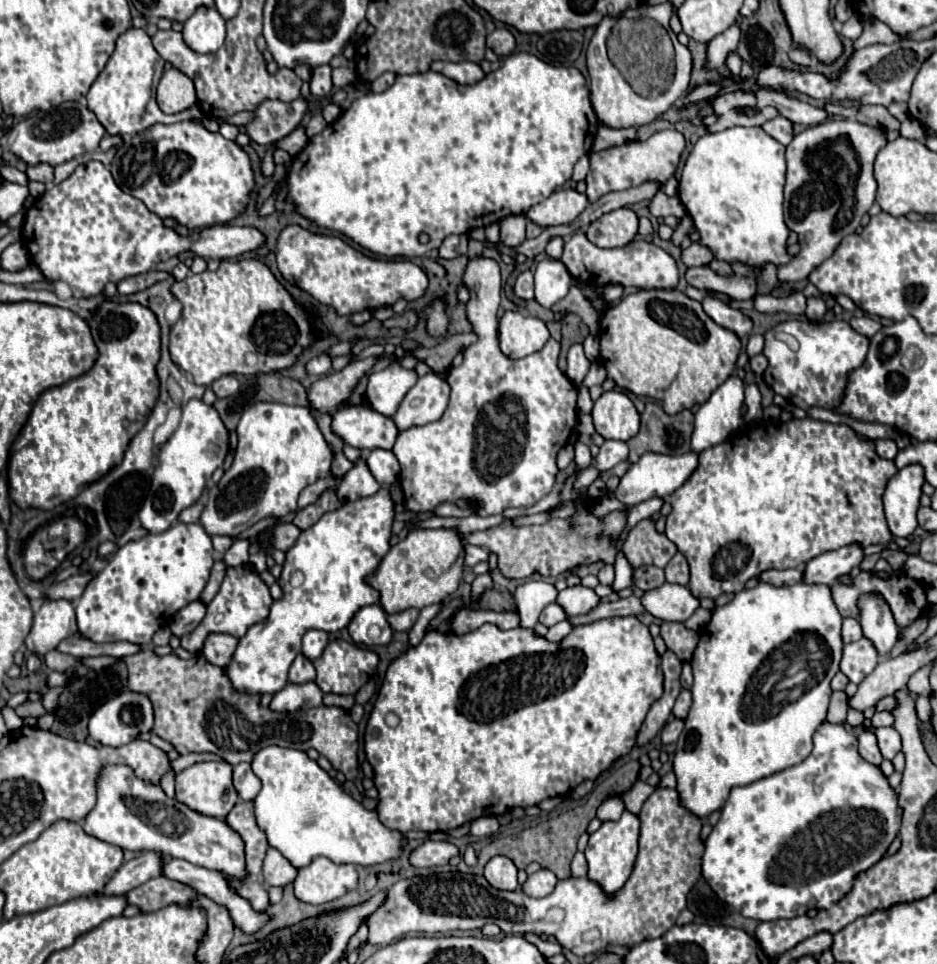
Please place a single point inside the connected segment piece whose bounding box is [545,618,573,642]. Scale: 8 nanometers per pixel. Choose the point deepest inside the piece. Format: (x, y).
(556, 633)

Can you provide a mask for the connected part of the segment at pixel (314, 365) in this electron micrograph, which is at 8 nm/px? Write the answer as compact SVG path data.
M321 354L321 356L311 358L309 364L307 364L307 372L309 374L315 374L315 376L327 374L329 370L331 370L331 356L327 356L327 354Z

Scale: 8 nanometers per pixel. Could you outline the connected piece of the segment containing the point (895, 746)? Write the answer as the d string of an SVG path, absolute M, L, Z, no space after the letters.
M875 728L873 734L877 736L879 750L885 760L893 760L895 754L901 750L901 738L895 728Z

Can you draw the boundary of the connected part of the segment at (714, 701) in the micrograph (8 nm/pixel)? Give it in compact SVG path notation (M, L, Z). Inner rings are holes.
M757 584L753 588L737 592L731 602L727 602L725 606L717 606L713 610L711 620L699 632L701 640L691 658L691 668L693 668L693 676L695 676L695 682L691 686L693 706L685 718L685 730L677 740L677 750L675 750L675 758L673 758L673 772L677 776L677 792L679 792L679 798L685 808L689 808L693 814L697 814L701 818L707 818L713 810L723 808L725 800L729 798L731 788L747 786L759 778L781 772L789 766L803 762L811 754L813 734L815 734L817 726L821 722L825 722L825 716L827 716L829 696L831 696L829 682L839 670L839 660L841 660L841 650L843 650L841 620L843 618L839 616L837 608L833 604L831 590L825 584L793 584L793 586L781 586L781 588L775 588L771 584Z

